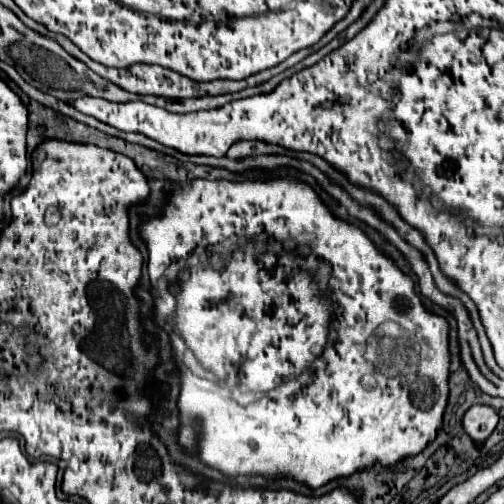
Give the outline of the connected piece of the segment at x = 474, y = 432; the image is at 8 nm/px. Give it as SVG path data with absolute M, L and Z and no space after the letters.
M476 404L464 414L464 430L470 434L474 442L482 442L492 434L492 430L498 424L498 412L492 406L482 406Z

